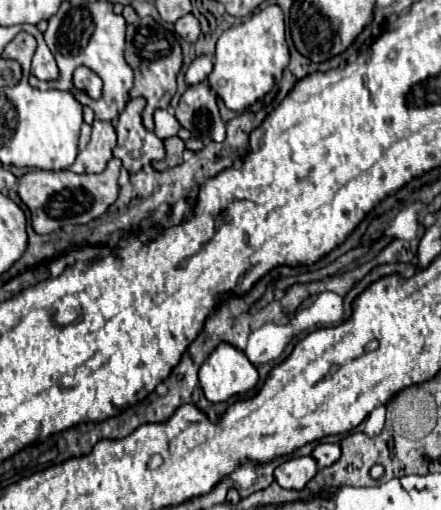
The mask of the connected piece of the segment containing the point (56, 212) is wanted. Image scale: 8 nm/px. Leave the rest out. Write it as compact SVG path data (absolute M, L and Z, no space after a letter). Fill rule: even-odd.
M110 159L108 167L96 175L78 175L70 169L64 171L42 171L34 169L20 179L18 195L32 213L32 227L36 233L52 233L68 223L82 225L100 217L118 199L118 173L120 159Z

